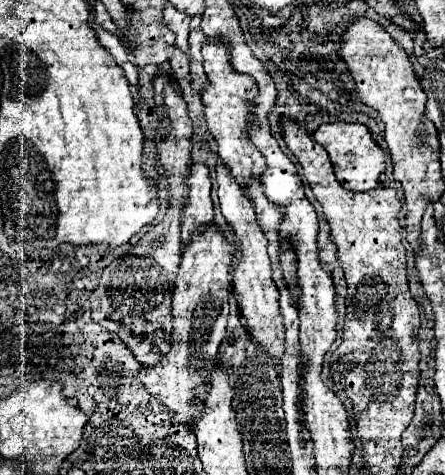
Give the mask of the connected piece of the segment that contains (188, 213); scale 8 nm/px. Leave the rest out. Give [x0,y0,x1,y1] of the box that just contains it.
[181,163,213,245]

